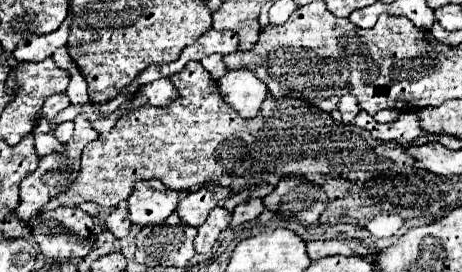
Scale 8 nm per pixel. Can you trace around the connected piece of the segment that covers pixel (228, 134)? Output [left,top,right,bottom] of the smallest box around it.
[48,62,418,210]

